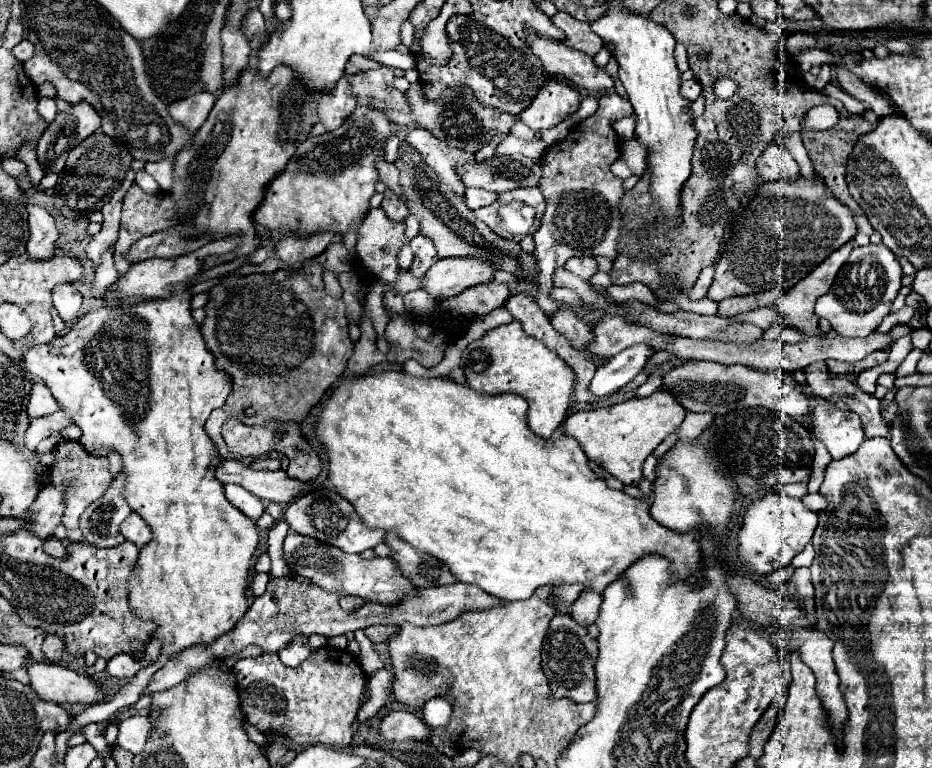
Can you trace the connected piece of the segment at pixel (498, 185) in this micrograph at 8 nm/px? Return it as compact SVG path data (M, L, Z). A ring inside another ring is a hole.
M522 154L492 156L486 162L458 168L462 182L470 188L484 188L492 192L508 192L514 188L538 186L542 178L540 160L526 158Z

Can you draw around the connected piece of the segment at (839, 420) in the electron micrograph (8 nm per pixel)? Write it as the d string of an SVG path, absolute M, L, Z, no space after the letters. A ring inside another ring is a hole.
M816 398L812 404L812 434L828 448L832 458L854 454L866 440L860 416L838 410L832 400Z

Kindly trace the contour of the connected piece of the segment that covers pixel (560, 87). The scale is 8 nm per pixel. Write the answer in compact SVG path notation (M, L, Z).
M548 80L546 88L540 88L530 106L520 114L520 120L532 130L540 132L558 126L566 116L580 108L580 92L566 82Z

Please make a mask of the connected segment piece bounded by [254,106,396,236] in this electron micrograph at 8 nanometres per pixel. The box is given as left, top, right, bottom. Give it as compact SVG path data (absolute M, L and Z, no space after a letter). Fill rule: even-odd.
M358 106L344 126L324 136L308 138L298 146L286 170L268 186L254 220L286 236L310 236L316 232L344 236L370 210L370 198L376 192L374 182L378 180L374 160L382 152L386 138L394 132L394 124L382 112Z

